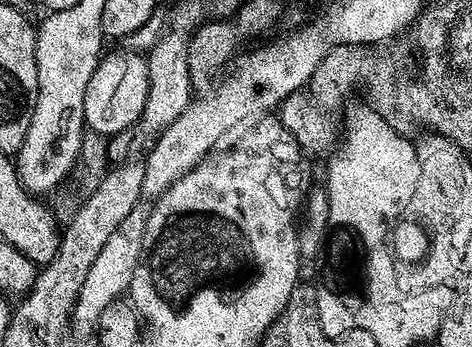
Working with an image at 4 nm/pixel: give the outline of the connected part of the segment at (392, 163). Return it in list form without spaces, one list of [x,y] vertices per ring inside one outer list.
[[[349,104],[343,110],[342,140],[338,145],[340,157],[332,157],[328,161],[326,188],[330,217],[356,227],[366,241],[373,241],[368,231],[375,233],[379,225],[384,227],[384,218],[396,214],[398,207],[414,194],[419,159],[415,144],[407,141],[397,126],[388,122],[371,104],[363,104]]]

